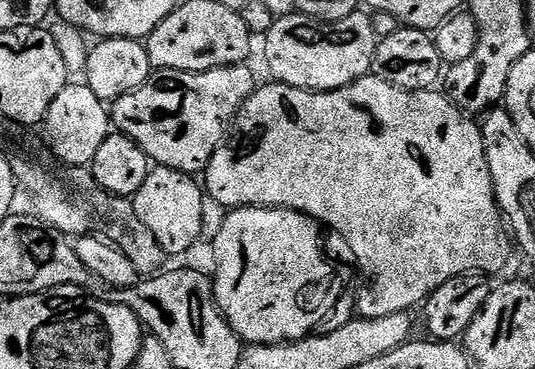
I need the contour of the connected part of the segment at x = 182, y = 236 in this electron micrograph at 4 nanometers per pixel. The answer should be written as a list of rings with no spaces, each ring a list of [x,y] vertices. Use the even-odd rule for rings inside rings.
[[[154,166],[141,188],[131,198],[135,213],[139,213],[139,221],[151,229],[151,234],[155,236],[155,241],[159,241],[166,256],[181,255],[196,245],[201,235],[201,226],[205,223],[207,199],[202,184],[194,176],[184,175],[170,167]]]

